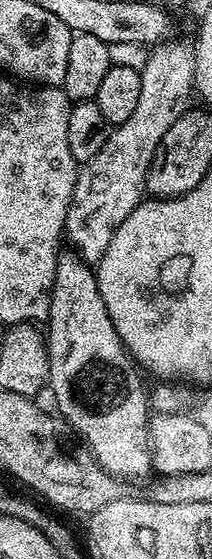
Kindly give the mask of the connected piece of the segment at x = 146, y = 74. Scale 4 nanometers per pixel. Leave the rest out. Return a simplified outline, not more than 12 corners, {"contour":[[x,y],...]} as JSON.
{"contour":[[169,38],[138,106],[83,161],[64,236],[89,266],[145,199],[162,134],[194,96],[196,48]]}

